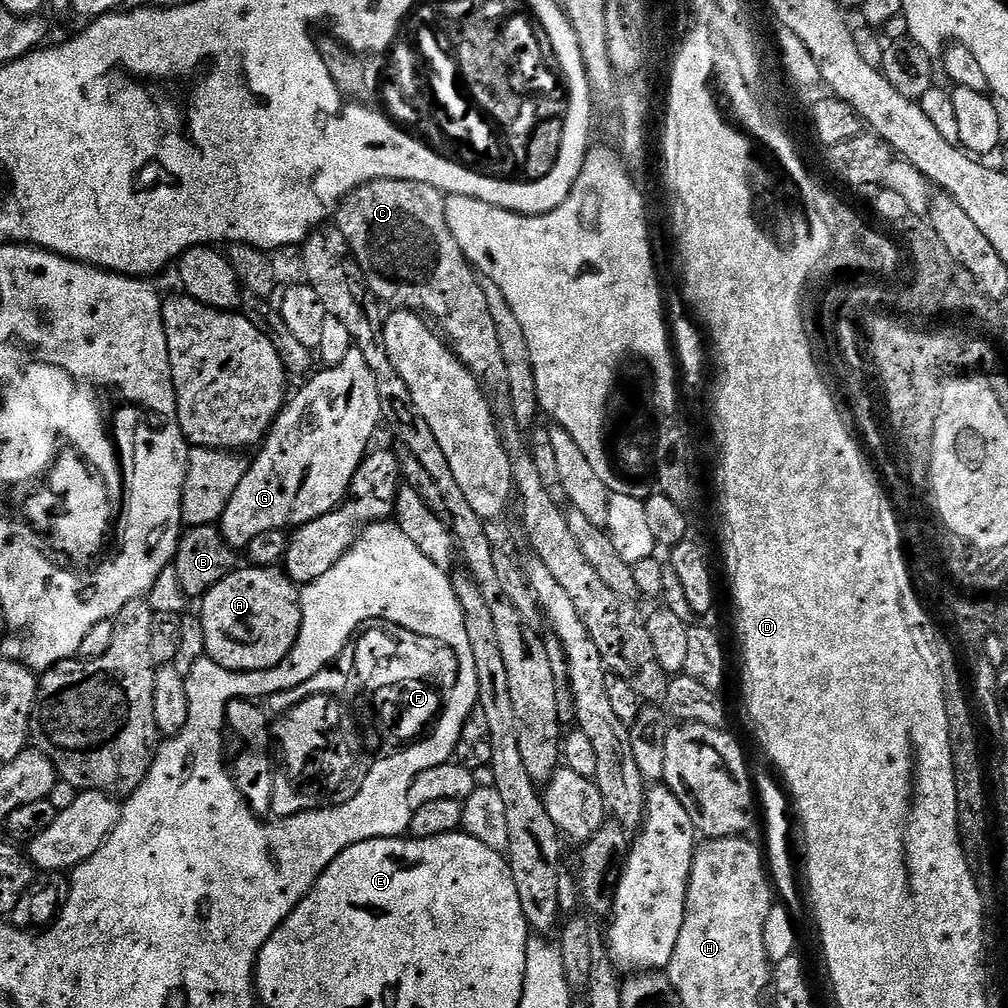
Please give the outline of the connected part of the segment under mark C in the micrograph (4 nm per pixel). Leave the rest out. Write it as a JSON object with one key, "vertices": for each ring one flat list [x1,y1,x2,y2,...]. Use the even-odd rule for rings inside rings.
{"vertices":[[374,180,347,197,334,220,340,223,337,224,338,230,346,242,350,242,350,250,356,255,356,261,364,271,364,280,376,300,381,305,392,304,393,309,407,309,423,314,429,321,436,320,435,327,446,337,457,359,476,376,486,393,496,395,504,402,509,399,509,394,502,342,498,342,498,330,494,318,490,318,490,305,480,285,481,277,450,230,445,199,445,193,426,182]]}

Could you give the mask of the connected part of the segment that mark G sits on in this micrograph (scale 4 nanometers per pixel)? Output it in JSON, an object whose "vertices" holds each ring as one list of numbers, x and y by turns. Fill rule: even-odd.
{"vertices":[[355,346,346,354,344,362,336,367,325,367,323,371,317,371,307,381,309,384,285,403,272,431,255,453,256,461,247,465,238,490,234,490,224,508,218,527,224,534,224,541,234,550,247,549,248,544,260,534,287,529,288,523,292,523,292,526,309,524,311,520,339,508,349,495,356,471,370,451,368,443,375,438,380,420,382,424,378,382,370,362,366,362,363,353]]}

